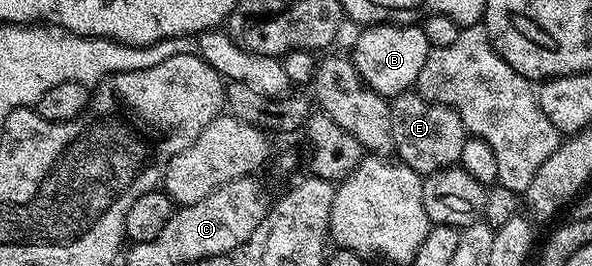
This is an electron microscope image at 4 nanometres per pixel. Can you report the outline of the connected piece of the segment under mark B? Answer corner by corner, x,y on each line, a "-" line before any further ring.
422,24
368,25
361,31
361,39
349,50
349,56
363,82
382,97
394,99
408,92
418,82
421,67
432,51
433,42
427,38

